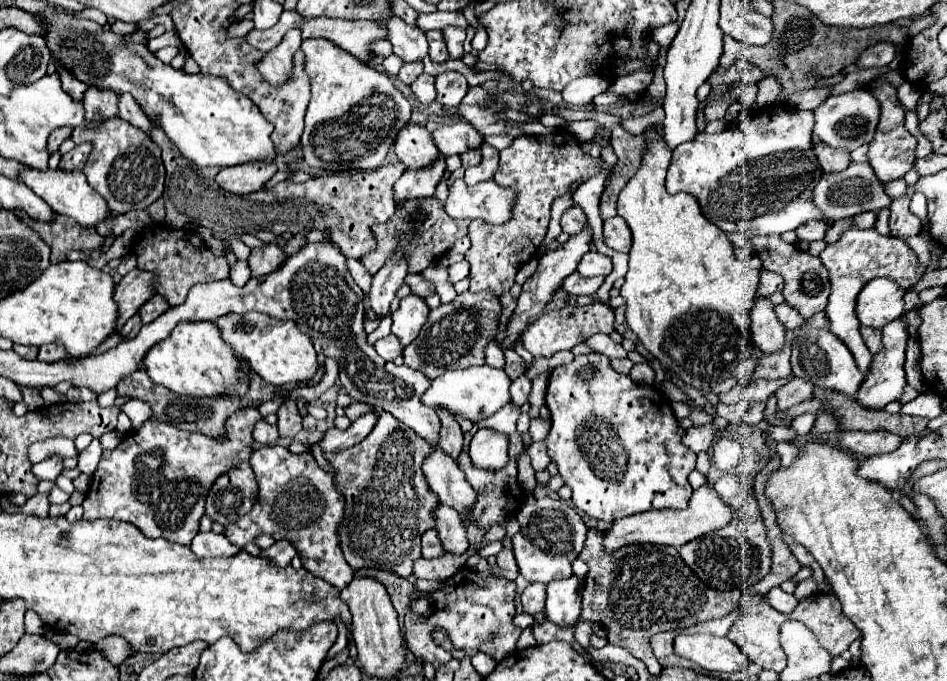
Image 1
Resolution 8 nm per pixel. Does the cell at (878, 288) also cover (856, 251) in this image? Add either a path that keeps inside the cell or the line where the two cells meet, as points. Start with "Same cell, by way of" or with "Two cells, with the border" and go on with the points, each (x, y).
Two cells, with the border (861, 327), (855, 307), (860, 290), (870, 280), (877, 277), (893, 278), (898, 283), (898, 286), (907, 290)

